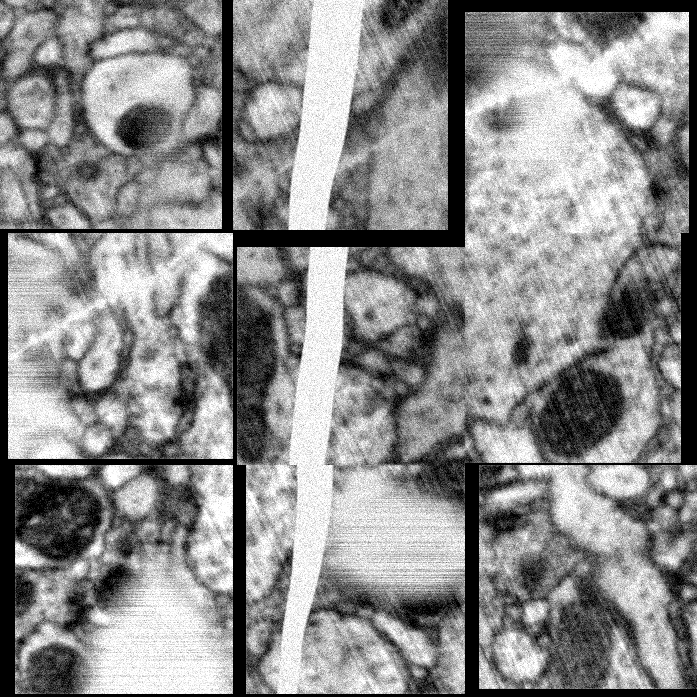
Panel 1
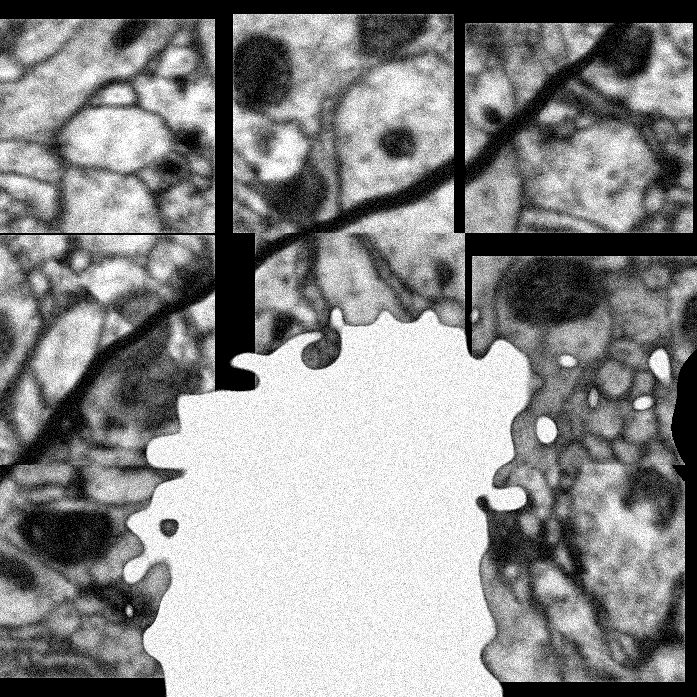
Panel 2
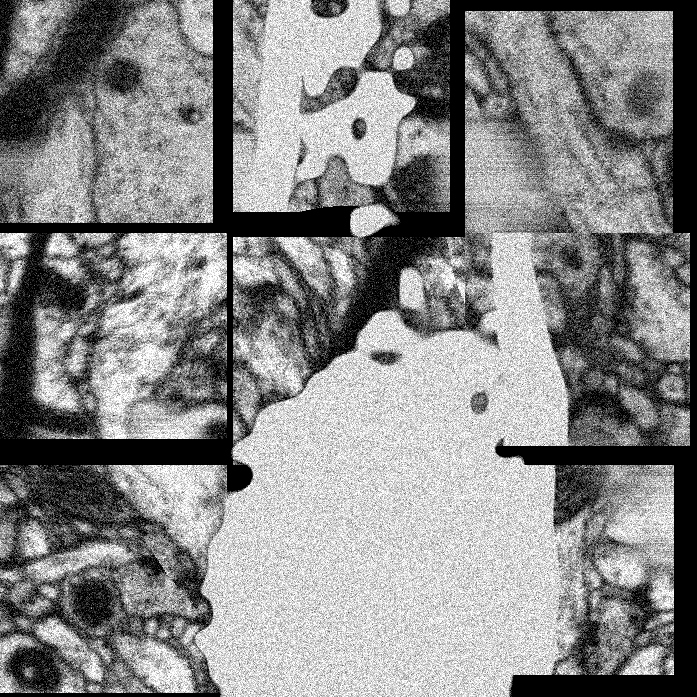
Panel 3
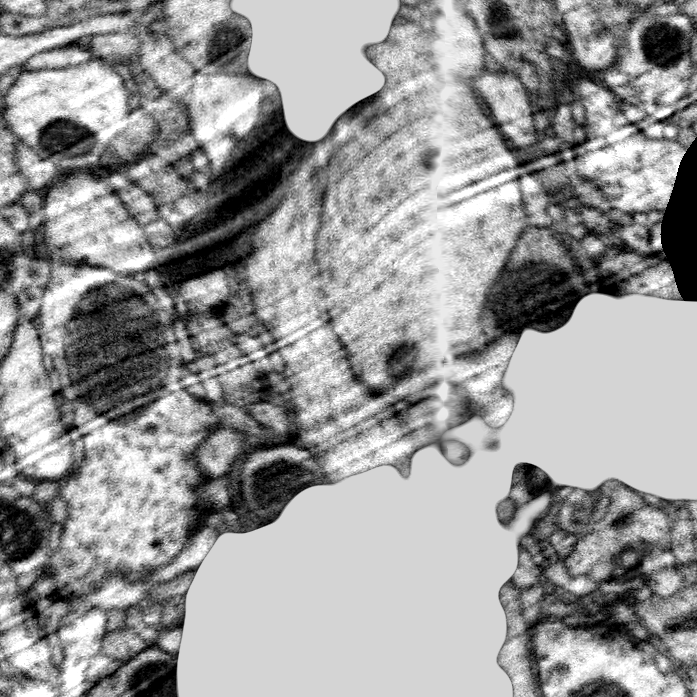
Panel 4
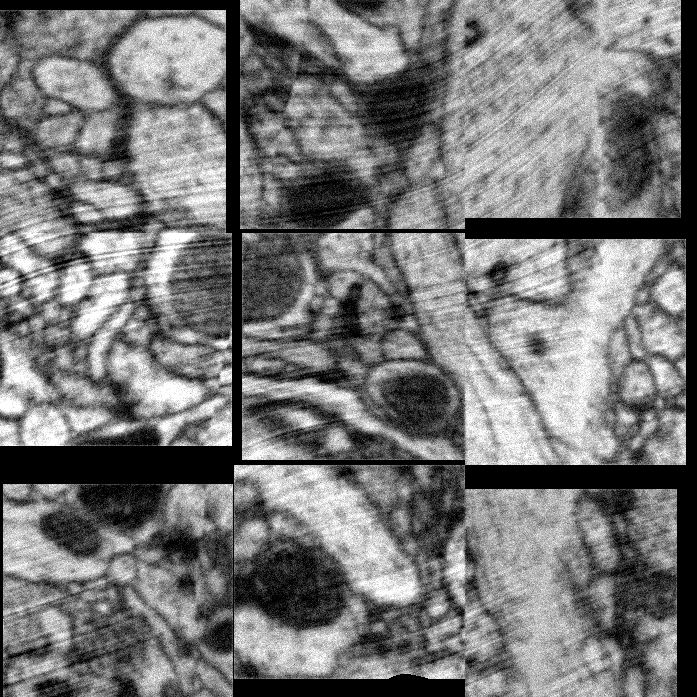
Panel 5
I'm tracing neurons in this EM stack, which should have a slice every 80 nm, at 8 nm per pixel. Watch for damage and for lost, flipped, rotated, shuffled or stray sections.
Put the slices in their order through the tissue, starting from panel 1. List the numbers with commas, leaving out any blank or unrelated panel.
1, 3, 4, 5, 2

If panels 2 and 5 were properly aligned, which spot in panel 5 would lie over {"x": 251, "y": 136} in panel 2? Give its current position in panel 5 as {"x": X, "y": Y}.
{"x": 350, "y": 31}

